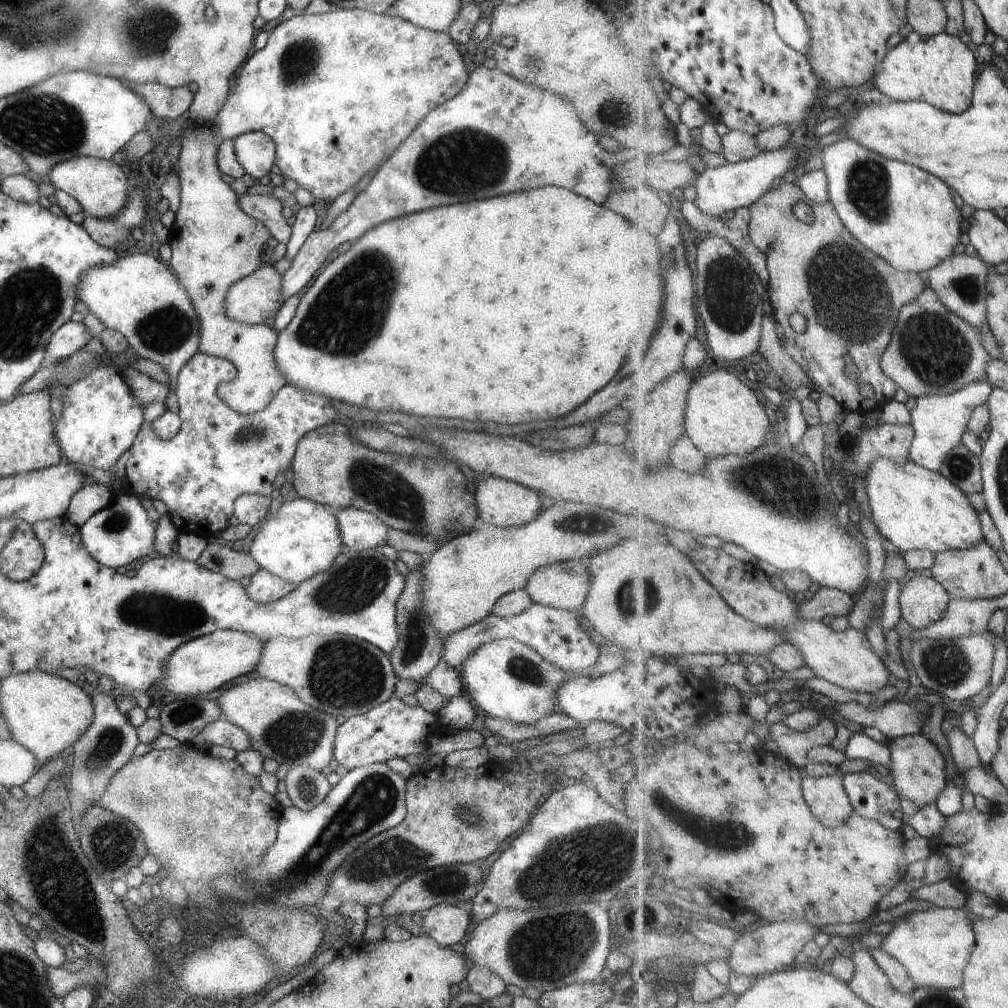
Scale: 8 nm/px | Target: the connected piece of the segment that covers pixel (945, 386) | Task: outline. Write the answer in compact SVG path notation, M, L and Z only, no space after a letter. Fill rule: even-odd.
M928 288L917 302L903 306L891 344L881 368L909 397L953 394L971 382L988 381L987 368L992 356L981 342L981 330L947 310L934 290Z

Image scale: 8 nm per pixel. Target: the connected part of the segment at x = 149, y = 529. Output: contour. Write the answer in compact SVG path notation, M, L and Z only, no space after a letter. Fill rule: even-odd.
M114 494L112 501L102 510L95 512L86 522L77 527L79 542L83 550L102 566L116 569L125 566L153 550L155 524L147 517L145 508L136 496Z

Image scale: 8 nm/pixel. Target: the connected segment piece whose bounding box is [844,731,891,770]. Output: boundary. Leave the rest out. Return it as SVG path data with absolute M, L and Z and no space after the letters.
M861 731L850 736L844 754L851 760L867 760L873 766L891 769L891 752L888 743L875 742Z

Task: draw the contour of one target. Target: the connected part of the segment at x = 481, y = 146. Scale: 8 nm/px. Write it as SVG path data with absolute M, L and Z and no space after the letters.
M479 65L468 74L465 86L453 98L445 100L423 116L409 138L405 138L405 142L401 142L401 146L377 168L373 176L366 179L353 202L339 216L335 216L330 226L313 230L305 238L281 276L279 298L285 300L301 292L301 288L306 286L325 262L329 252L335 251L343 242L353 243L365 230L385 220L437 206L470 202L517 190L537 189L539 184L559 186L583 198L589 198L595 204L603 204L611 192L611 166L628 159L648 158L650 157L645 150L638 152L615 148L615 152L605 152L605 148L599 146L595 134L585 130L585 126L579 122L577 112L569 100L545 92L533 84L523 84L497 68L489 70Z

